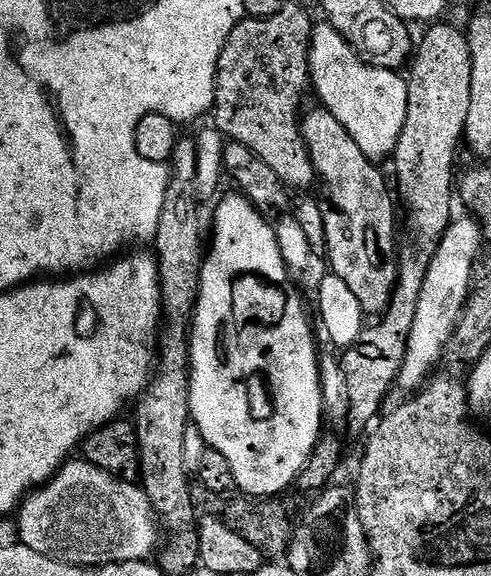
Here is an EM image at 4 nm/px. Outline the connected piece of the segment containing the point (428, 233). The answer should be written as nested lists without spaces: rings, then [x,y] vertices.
[[[432,23],[427,26],[428,29],[424,33],[424,38],[419,38],[418,48],[414,53],[414,60],[411,62],[410,70],[412,69],[412,77],[407,78],[408,82],[408,114],[406,115],[406,123],[404,124],[404,130],[402,135],[398,139],[396,144],[396,151],[394,154],[394,162],[396,161],[396,179],[400,183],[400,193],[398,189],[398,197],[408,204],[408,229],[413,233],[412,242],[408,246],[399,250],[398,256],[400,259],[400,266],[398,267],[398,279],[396,280],[396,286],[392,292],[392,298],[390,303],[384,308],[384,312],[379,317],[375,318],[362,332],[358,335],[358,339],[353,345],[347,346],[343,350],[344,355],[339,358],[342,369],[342,374],[346,379],[346,395],[348,396],[348,414],[346,418],[346,425],[349,425],[352,429],[364,429],[367,430],[369,426],[373,424],[381,416],[382,410],[385,408],[384,400],[388,397],[388,392],[391,391],[392,385],[397,384],[400,367],[404,362],[404,355],[406,353],[406,347],[408,346],[408,340],[410,339],[410,327],[414,327],[414,315],[418,315],[418,295],[422,295],[422,283],[426,283],[426,271],[428,270],[428,264],[431,261],[431,257],[436,253],[437,244],[444,238],[444,232],[448,230],[449,225],[454,220],[454,214],[452,214],[452,201],[454,205],[454,174],[456,169],[456,152],[459,151],[460,145],[462,149],[462,142],[464,141],[464,128],[466,127],[466,114],[470,112],[470,79],[472,78],[472,64],[470,63],[470,43],[468,42],[468,34],[463,28],[460,29],[456,25],[440,25],[444,23]]]

